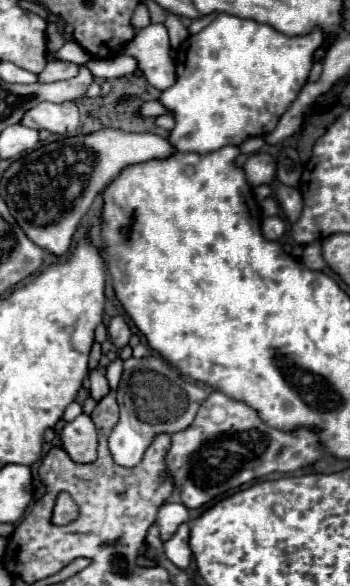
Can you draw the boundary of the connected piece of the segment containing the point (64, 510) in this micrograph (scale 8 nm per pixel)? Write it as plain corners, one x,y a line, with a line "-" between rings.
61,492
55,500
55,508
53,508
53,518
51,522
55,526
63,526
63,524
71,524
75,522
79,516
79,506
75,504
75,500
71,500
71,496
67,492

